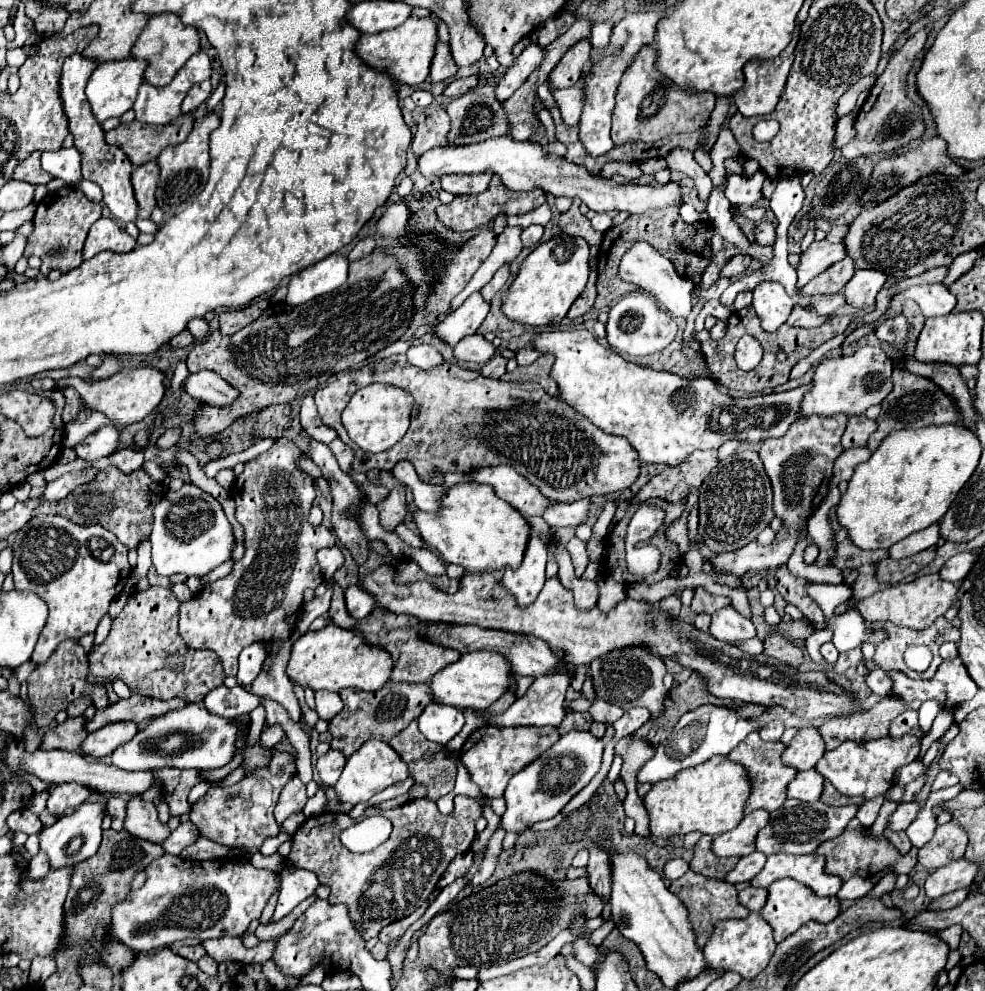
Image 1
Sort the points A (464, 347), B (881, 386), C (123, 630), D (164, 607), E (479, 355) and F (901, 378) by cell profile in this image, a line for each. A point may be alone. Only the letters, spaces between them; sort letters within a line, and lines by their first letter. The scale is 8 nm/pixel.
A E
B
C D
F

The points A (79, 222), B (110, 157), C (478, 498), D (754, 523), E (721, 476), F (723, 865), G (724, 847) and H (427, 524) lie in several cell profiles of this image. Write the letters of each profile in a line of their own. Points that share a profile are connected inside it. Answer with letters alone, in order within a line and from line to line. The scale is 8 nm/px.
A
B
C H
D E
F
G

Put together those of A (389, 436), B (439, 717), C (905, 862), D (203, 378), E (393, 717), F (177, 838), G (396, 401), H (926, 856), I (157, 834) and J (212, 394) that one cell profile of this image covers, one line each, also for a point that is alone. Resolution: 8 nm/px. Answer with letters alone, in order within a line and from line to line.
A G
B
C
D J
E
F
H
I

